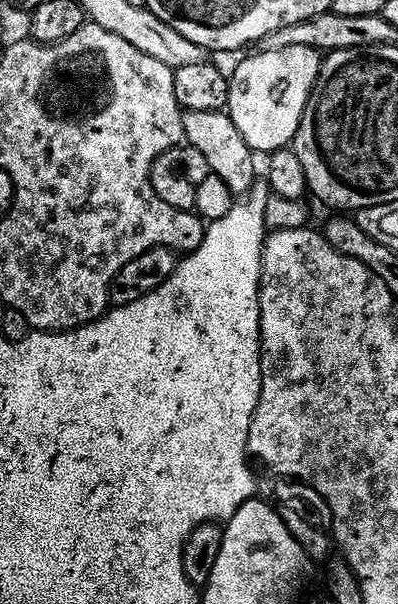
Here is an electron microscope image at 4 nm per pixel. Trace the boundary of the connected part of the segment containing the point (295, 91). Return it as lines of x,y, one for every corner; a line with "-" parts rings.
299,46
243,57
240,68
230,78
228,113
251,151
259,150
263,156
269,156
276,150
287,149
297,139
323,61
319,51

